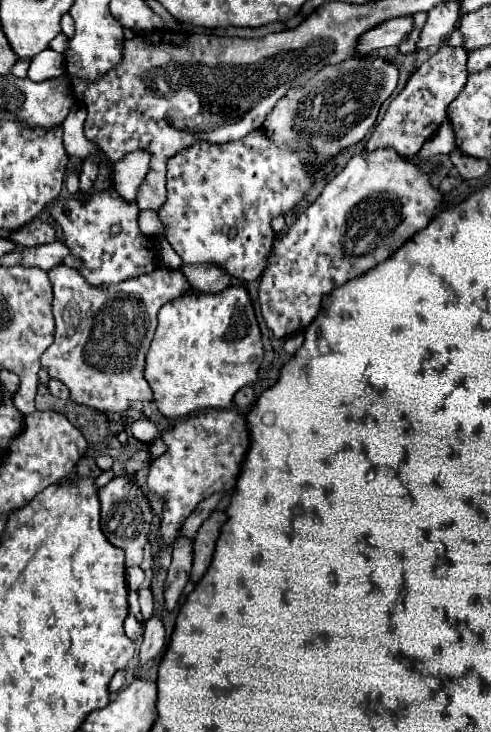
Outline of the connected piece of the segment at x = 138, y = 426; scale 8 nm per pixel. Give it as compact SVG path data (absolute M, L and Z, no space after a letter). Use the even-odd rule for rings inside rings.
M122 419L122 423L132 431L132 435L138 441L144 441L144 443L152 443L162 435L162 431L148 419Z

